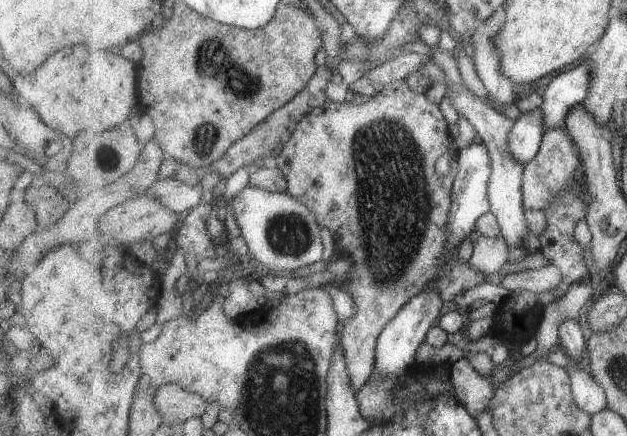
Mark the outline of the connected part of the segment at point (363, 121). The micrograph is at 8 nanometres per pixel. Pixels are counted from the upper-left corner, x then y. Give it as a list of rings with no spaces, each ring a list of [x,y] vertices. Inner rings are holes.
[[[402,79],[390,82],[380,90],[378,95],[375,95],[363,104],[357,105],[347,98],[343,102],[328,100],[322,107],[314,108],[314,111],[311,111],[307,116],[304,116],[304,119],[300,120],[300,123],[297,125],[297,130],[292,133],[290,139],[286,141],[284,149],[273,160],[273,164],[278,165],[286,176],[288,182],[287,193],[294,197],[294,199],[305,203],[315,213],[316,219],[322,227],[322,231],[325,233],[330,231],[334,236],[336,241],[335,256],[342,257],[342,259],[353,264],[345,276],[345,280],[347,281],[346,292],[356,302],[356,313],[354,317],[341,320],[341,341],[345,347],[347,368],[356,395],[363,389],[363,385],[373,376],[373,372],[375,371],[380,334],[383,333],[387,323],[403,309],[403,305],[406,305],[410,299],[418,295],[426,286],[436,284],[441,296],[452,307],[454,306],[455,299],[466,290],[488,282],[487,275],[474,269],[469,264],[469,261],[465,263],[458,261],[458,257],[456,257],[457,249],[452,252],[447,251],[448,238],[451,235],[451,232],[448,231],[448,218],[450,218],[452,205],[451,193],[453,192],[453,185],[459,170],[459,150],[460,148],[450,135],[450,129],[448,129],[448,123],[446,123],[446,117],[444,117],[440,105],[428,99],[426,92],[418,93],[412,91],[408,87],[406,80]],[[442,155],[448,155],[450,157],[450,172],[444,177],[440,177],[436,173],[436,163],[438,163],[438,159]]]

